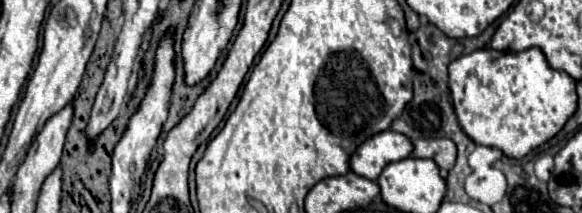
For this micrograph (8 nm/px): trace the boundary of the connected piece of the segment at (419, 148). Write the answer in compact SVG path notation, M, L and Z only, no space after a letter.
M428 138L414 140L414 156L416 158L432 158L440 166L442 172L448 172L456 164L456 144L448 138Z

